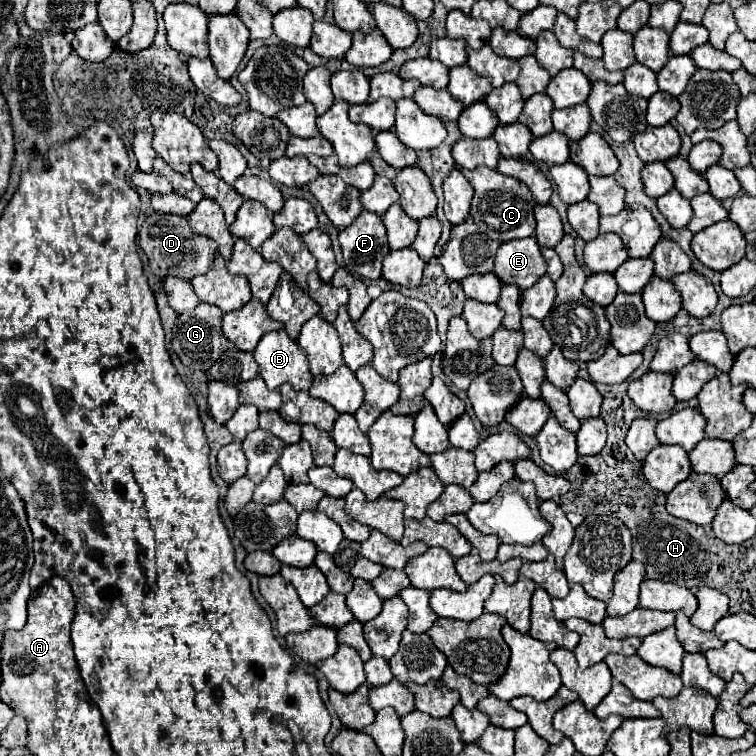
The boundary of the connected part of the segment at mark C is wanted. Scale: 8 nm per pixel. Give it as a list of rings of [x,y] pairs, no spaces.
[[[477,167],[473,171],[461,169],[461,173],[469,179],[469,183],[475,189],[475,197],[471,203],[471,217],[481,233],[487,233],[495,241],[525,239],[535,235],[535,217],[533,217],[535,201],[525,183],[519,183],[517,179],[507,177],[497,169],[489,167]]]

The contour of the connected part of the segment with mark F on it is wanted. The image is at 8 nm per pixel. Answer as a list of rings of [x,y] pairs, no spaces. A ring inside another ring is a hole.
[[[361,211],[361,215],[339,233],[339,243],[351,275],[365,279],[381,277],[381,265],[389,253],[389,245],[379,215]]]

